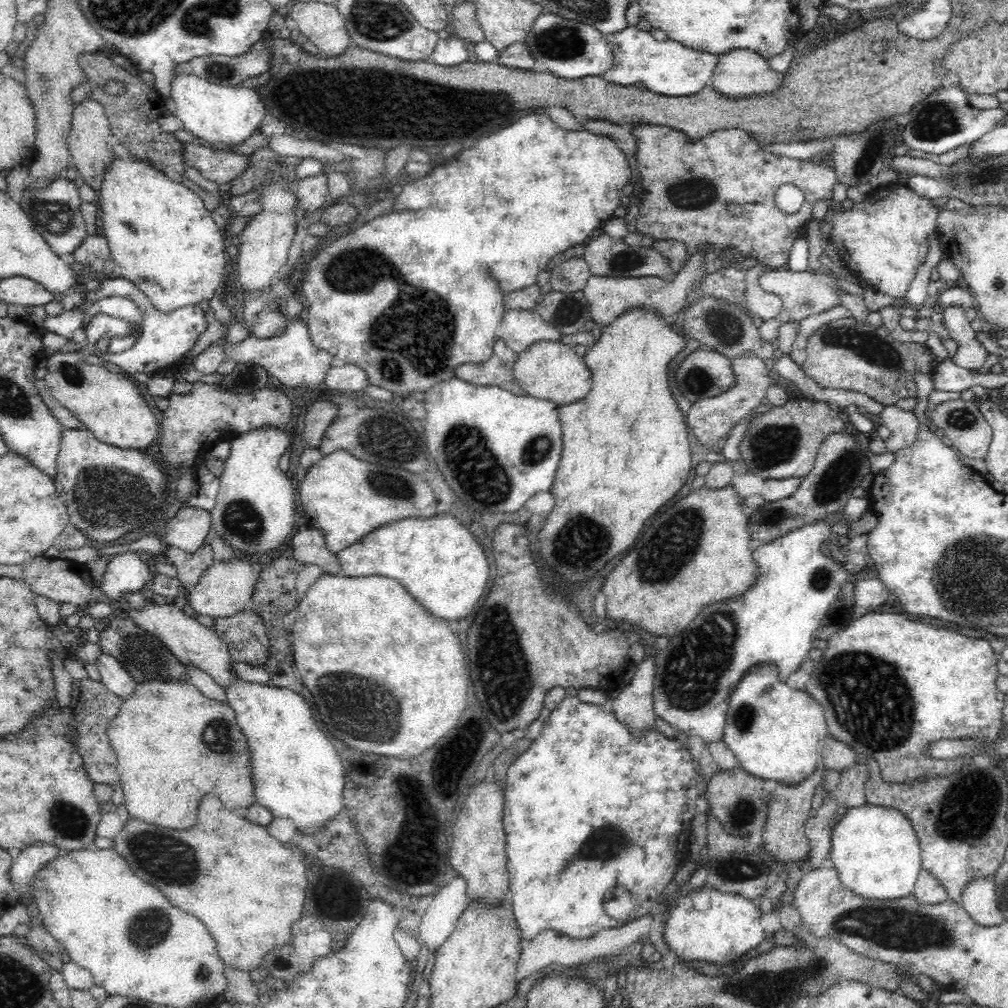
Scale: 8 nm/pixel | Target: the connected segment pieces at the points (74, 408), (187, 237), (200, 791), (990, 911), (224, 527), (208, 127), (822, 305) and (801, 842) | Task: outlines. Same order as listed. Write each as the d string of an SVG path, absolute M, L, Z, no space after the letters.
M76 351L54 354L46 358L45 365L44 379L52 396L78 418L81 428L89 430L100 442L140 450L156 440L160 423L131 377L113 367L87 364L84 356Z
M116 155L106 167L99 196L102 228L112 258L120 266L121 276L131 280L154 303L156 309L170 312L183 306L210 300L222 285L226 268L227 236L212 220L201 198L193 190L168 178L162 171L138 157L131 160Z
M146 682L136 684L132 696L123 700L116 716L107 724L109 743L116 753L116 770L129 816L159 828L190 830L205 794L218 797L230 810L248 808L255 802L247 738L237 725L234 709L200 693L191 682Z
M976 878L966 882L966 888L962 888L964 910L978 926L998 926L1003 921L993 878Z
M266 425L265 427L240 433L230 442L230 452L226 461L223 463L224 469L219 476L220 488L216 498L216 504L214 506L214 510L210 513L211 519L213 520L211 535L218 535L218 537L222 537L222 540L226 541L226 544L235 551L236 556L245 556L245 558L255 558L255 560L261 560L264 554L268 554L268 552L272 550L277 550L282 545L284 540L290 536L290 532L292 532L292 528L294 528L294 513L296 510L296 507L294 507L294 489L292 488L291 480L288 479L288 475L286 475L286 473L278 467L278 460L280 460L282 454L286 452L286 448L288 448L289 445L290 437L288 437L288 433L286 433L283 428L278 429L278 427L274 427L272 425Z
M194 74L175 76L169 99L175 102L174 113L184 123L186 131L216 147L242 143L267 121L264 118L266 106L254 90L242 86L214 85Z
M787 268L780 270L770 270L768 272L762 272L759 278L760 286L765 291L776 294L782 301L782 310L775 319L765 321L758 330L762 340L773 343L778 337L778 328L780 324L786 324L786 322L796 322L810 316L811 314L820 314L820 312L826 312L834 306L840 304L840 290L842 286L838 284L838 280L830 275L826 275L824 271L802 271L792 272Z
M814 770L810 776L807 776L794 786L779 784L769 794L769 813L764 828L762 843L768 850L768 854L778 862L798 862L800 858L808 856L809 843L805 836L804 824L810 820L812 815L812 796L815 788L818 786L828 770Z

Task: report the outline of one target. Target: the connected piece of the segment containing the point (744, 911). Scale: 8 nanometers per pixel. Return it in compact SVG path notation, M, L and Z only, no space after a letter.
M704 886L704 890L690 892L678 904L667 912L667 920L663 932L665 943L676 954L677 958L687 962L706 962L714 966L726 966L742 958L742 954L751 948L756 948L765 937L764 929L760 925L761 911L752 900L736 892L722 892L715 888Z

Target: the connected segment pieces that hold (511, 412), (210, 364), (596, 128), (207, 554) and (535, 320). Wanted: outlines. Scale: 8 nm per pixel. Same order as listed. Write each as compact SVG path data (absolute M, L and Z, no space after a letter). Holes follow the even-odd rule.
M456 377L434 384L434 386L431 386L424 394L423 402L425 403L427 415L424 418L423 426L426 446L428 450L430 450L428 454L432 454L432 458L434 458L438 468L440 468L439 471L442 473L443 478L446 478L448 486L450 486L454 494L456 494L466 506L470 506L472 510L478 510L478 512L482 512L482 514L484 514L484 512L488 512L488 514L494 514L494 512L512 513L519 511L525 505L525 502L530 500L534 494L538 492L548 492L551 489L563 449L561 422L558 416L560 406L555 402L536 398L528 394L512 394L510 391L504 390L502 387L496 385L474 386Z
M293 320L282 334L270 338L248 338L237 343L214 342L193 360L198 374L214 374L224 360L232 359L237 364L256 364L264 367L275 382L282 384L284 391L294 403L302 400L308 392L300 388L308 386L311 391L324 381L326 373L335 364L334 359L324 350L318 349L310 339L310 329L304 321ZM300 392L300 394L298 394Z
M590 120L582 127L582 130L586 130L591 134L606 136L609 140L612 140L627 158L637 154L637 139L633 136L633 132L631 132L631 125L623 126L608 121Z
M206 541L202 548L191 553L169 546L164 546L163 552L167 561L178 570L176 578L181 587L187 590L200 584L200 578L215 561L209 541Z
M534 309L508 310L502 317L500 329L506 346L518 355L538 340L565 340Z

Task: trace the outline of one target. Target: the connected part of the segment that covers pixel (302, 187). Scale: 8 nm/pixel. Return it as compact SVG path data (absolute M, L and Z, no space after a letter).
M324 172L299 180L294 191L297 209L305 210L308 214L319 211L325 202L332 200L327 187L327 174Z

